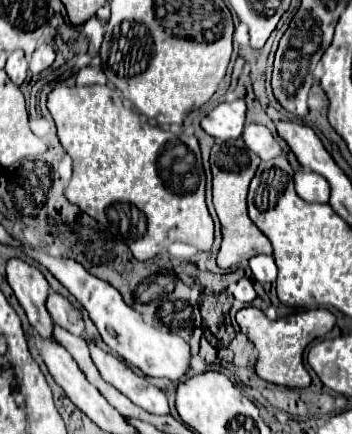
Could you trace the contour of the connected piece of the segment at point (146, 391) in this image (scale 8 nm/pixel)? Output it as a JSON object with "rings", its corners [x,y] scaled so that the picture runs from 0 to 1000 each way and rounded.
{"rings":[[[239,767],[233,772],[250,790],[250,804],[256,804],[256,818],[261,818],[261,832],[267,841],[278,846],[290,873],[313,887],[324,887],[341,906],[352,906],[375,929],[386,929],[392,938],[415,942],[420,952],[443,952],[443,956],[466,956],[466,952],[483,952],[477,942],[477,924],[472,924],[472,910],[426,887],[409,869],[386,864],[341,823],[324,823],[290,804],[278,804],[256,776]]]}

